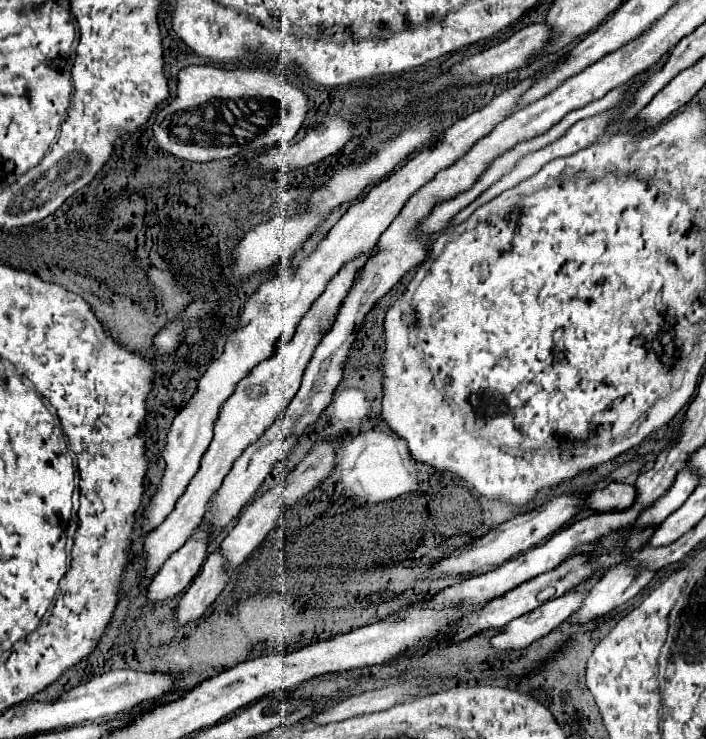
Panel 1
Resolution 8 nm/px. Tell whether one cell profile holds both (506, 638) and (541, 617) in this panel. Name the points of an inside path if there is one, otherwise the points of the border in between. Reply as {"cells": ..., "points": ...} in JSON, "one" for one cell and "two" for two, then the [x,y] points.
{"cells":"one","points":[[535,627]]}

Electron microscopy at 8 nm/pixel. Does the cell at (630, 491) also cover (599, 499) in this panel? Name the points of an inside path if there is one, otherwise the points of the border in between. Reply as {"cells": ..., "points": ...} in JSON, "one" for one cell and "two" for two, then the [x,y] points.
{"cells":"one","points":[[608,500]]}

